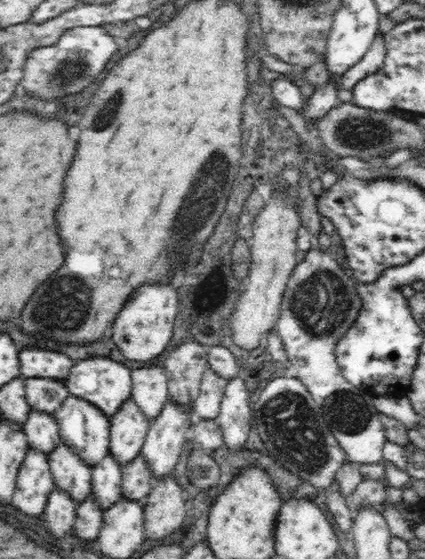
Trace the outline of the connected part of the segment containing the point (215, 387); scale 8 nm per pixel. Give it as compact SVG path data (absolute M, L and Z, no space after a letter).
M210 368L204 372L198 397L192 402L197 419L215 419L228 382Z

